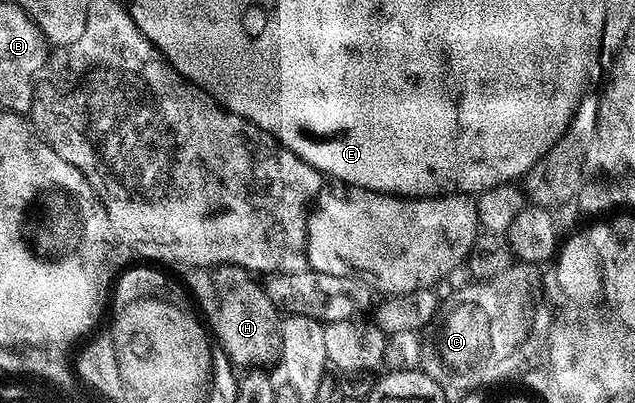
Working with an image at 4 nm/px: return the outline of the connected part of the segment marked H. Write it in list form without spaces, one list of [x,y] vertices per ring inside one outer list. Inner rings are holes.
[[[218,266],[214,270],[218,288],[217,312],[214,317],[216,323],[216,338],[220,341],[219,349],[225,352],[233,364],[240,362],[244,368],[268,368],[271,362],[279,363],[280,359],[280,324],[281,311],[270,300],[270,296],[264,291],[259,281],[255,282],[253,271],[244,270],[241,266]]]

